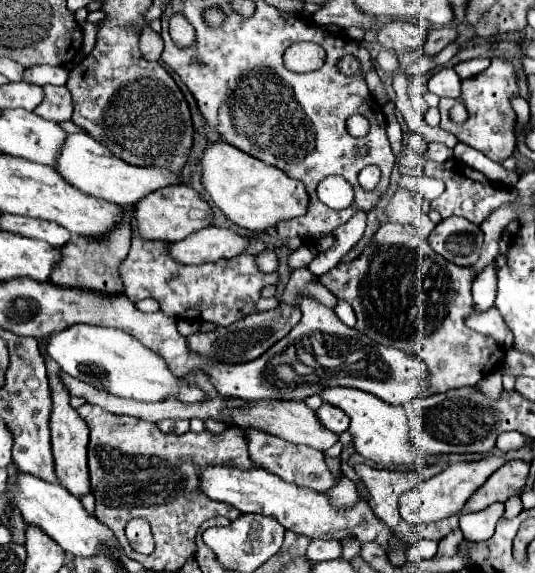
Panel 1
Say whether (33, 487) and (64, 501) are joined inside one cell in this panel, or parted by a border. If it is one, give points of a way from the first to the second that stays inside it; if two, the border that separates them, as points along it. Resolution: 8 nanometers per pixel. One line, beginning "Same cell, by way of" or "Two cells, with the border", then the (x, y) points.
Same cell, by way of (62, 501)

